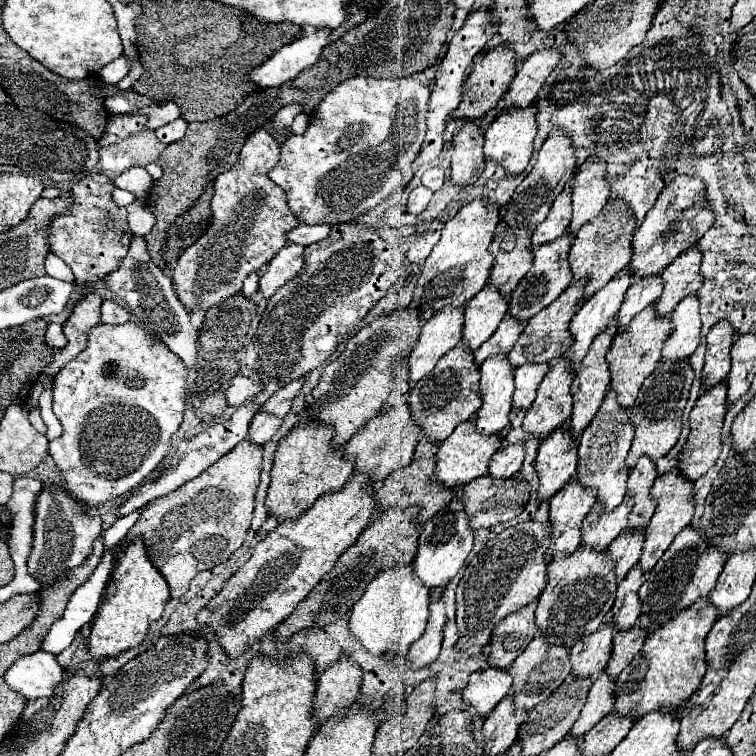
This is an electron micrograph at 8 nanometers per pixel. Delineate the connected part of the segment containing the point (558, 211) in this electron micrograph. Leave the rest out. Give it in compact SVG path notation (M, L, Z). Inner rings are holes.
M567 183L563 193L559 193L559 197L555 199L555 203L551 205L551 211L547 215L547 219L535 227L533 235L531 235L531 249L549 243L557 237L561 237L571 221L571 185Z

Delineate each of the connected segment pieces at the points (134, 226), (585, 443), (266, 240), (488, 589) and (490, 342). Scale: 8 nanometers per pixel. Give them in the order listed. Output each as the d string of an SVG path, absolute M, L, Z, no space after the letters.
M135 201L127 207L127 221L135 235L147 235L151 231L151 227L155 225L153 213L147 209L147 205L143 205L139 201Z
M607 393L601 409L593 417L591 425L583 431L579 439L579 459L577 459L577 473L575 481L581 483L585 489L595 493L595 505L603 505L603 513L611 513L617 505L621 505L627 487L627 467L625 457L629 453L633 441L633 425L629 423L627 411L619 407L615 401L615 393Z
M257 129L243 145L237 163L215 179L211 225L201 239L179 255L171 275L177 297L189 313L195 307L209 311L239 293L245 277L267 265L287 243L285 233L299 225L287 207L283 189L267 177L277 161L279 143L265 129Z
M525 521L487 541L471 559L457 585L457 629L461 639L455 649L459 653L465 653L467 657L481 653L501 619L539 597L543 591L543 573L547 571L547 561L543 561L547 545L547 521Z
M505 317L501 321L501 325L497 327L497 331L473 353L475 357L475 365L481 365L487 357L493 357L493 355L501 355L501 353L509 353L509 349L515 345L519 333L523 331L525 323L521 321L511 321L511 317Z

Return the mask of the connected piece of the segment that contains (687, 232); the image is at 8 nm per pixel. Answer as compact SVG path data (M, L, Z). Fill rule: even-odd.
M677 177L663 189L663 193L657 197L655 205L647 211L645 221L637 227L633 235L633 257L629 261L629 273L633 283L659 275L675 257L679 257L683 251L693 247L699 237L709 229L713 223L713 213L707 209L707 201L703 201L703 181L699 177Z

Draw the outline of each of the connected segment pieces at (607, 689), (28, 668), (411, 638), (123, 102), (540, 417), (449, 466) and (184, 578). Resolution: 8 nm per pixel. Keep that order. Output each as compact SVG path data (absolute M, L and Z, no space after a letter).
M599 675L599 679L591 685L587 699L583 703L583 709L573 723L569 735L571 737L583 737L587 731L591 731L607 713L613 709L613 687L615 681L607 679L607 675Z
M35 651L33 655L21 657L5 671L5 683L27 701L51 697L53 689L61 683L63 669L55 655Z
M397 563L395 569L379 573L367 585L363 597L353 605L349 617L349 635L361 643L371 655L395 655L399 649L407 651L423 631L429 617L429 589L419 585L411 573L409 563Z
M115 95L115 97L105 99L105 107L109 115L119 115L119 113L129 113L135 105L131 105L123 95Z
M563 357L557 359L537 389L537 397L523 419L523 431L537 435L539 441L543 441L565 425L571 415L571 377L573 371L563 373Z
M473 421L461 423L443 443L439 443L437 453L435 453L435 477L441 485L445 485L447 489L457 489L467 485L469 481L481 477L487 473L487 465L491 455L499 449L503 439L503 433L499 435L481 435L475 429Z
M241 441L235 449L231 449L231 453L223 455L199 477L187 481L187 485L181 485L173 493L163 495L139 509L139 519L115 549L115 559L123 555L127 545L131 545L135 539L141 539L149 559L167 581L171 597L183 597L197 573L227 561L233 551L243 545L251 525L259 471L261 447Z

